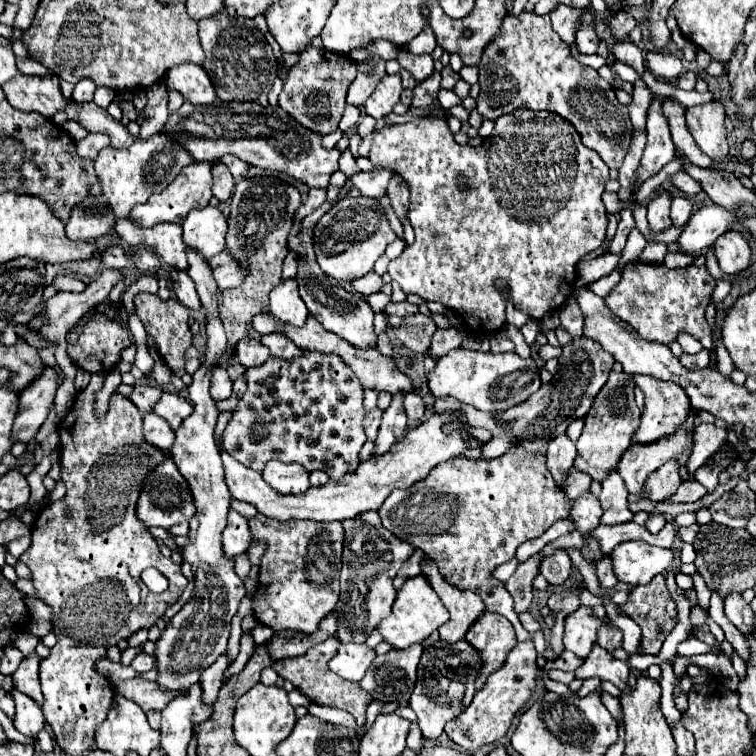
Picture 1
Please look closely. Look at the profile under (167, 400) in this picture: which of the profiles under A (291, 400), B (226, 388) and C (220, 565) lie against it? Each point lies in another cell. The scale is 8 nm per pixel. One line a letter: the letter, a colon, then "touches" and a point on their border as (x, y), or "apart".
A: apart
B: apart
C: touches (188, 415)

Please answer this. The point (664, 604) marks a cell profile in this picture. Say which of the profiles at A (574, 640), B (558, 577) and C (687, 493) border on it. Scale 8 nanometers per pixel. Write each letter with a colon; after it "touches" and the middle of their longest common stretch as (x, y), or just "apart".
A: apart
B: apart
C: apart

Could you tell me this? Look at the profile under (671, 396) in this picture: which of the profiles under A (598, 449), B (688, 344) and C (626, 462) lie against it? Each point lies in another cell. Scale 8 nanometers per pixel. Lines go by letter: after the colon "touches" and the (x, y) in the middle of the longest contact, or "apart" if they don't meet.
A: touches (637, 428)
B: apart
C: touches (653, 440)

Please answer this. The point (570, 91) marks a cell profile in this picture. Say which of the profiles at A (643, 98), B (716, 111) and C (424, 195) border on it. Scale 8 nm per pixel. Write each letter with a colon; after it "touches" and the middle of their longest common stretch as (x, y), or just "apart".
A: touches (629, 116)
B: apart
C: touches (562, 118)

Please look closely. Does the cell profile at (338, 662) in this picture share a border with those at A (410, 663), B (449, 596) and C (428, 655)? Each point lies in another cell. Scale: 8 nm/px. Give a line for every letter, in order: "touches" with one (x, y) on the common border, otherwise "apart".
A: touches (368, 669)
B: apart
C: apart

